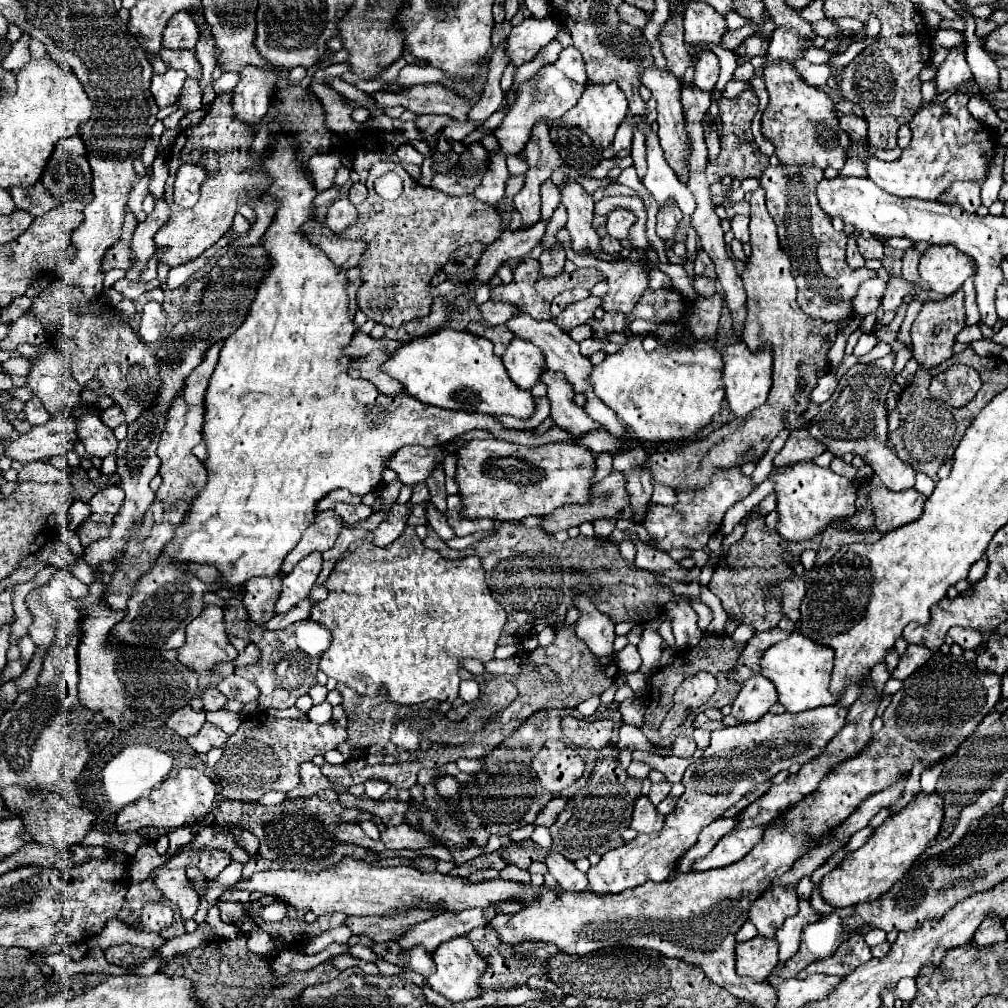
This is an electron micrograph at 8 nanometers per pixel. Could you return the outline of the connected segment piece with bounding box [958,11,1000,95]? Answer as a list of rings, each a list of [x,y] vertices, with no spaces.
[[[958,11],[958,13],[966,19],[966,31],[964,31],[966,43],[968,43],[966,61],[972,69],[972,75],[974,75],[978,87],[982,89],[982,95],[992,95],[994,89],[1000,89],[1000,75],[998,75],[1000,69],[994,63],[994,59],[986,51],[982,51],[982,45],[978,43],[978,37],[974,35],[974,31],[976,31],[974,17],[964,15],[962,11]]]

